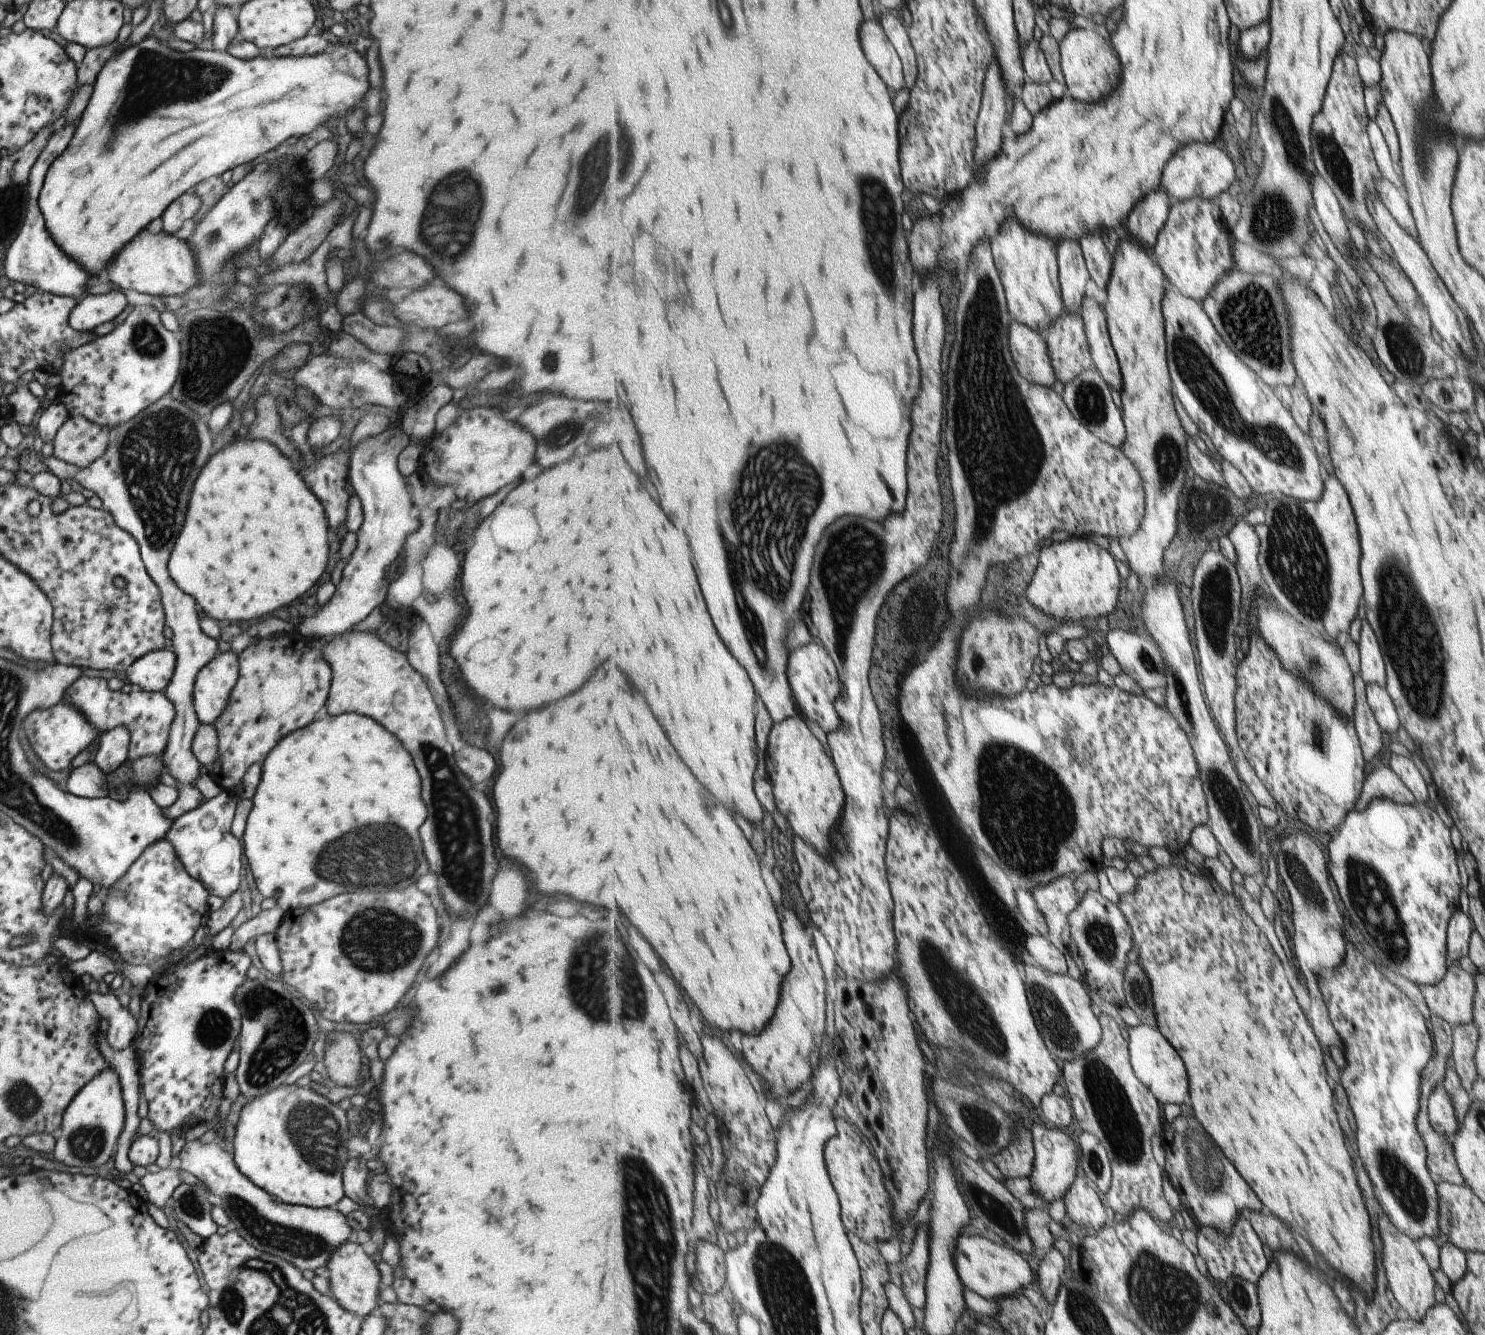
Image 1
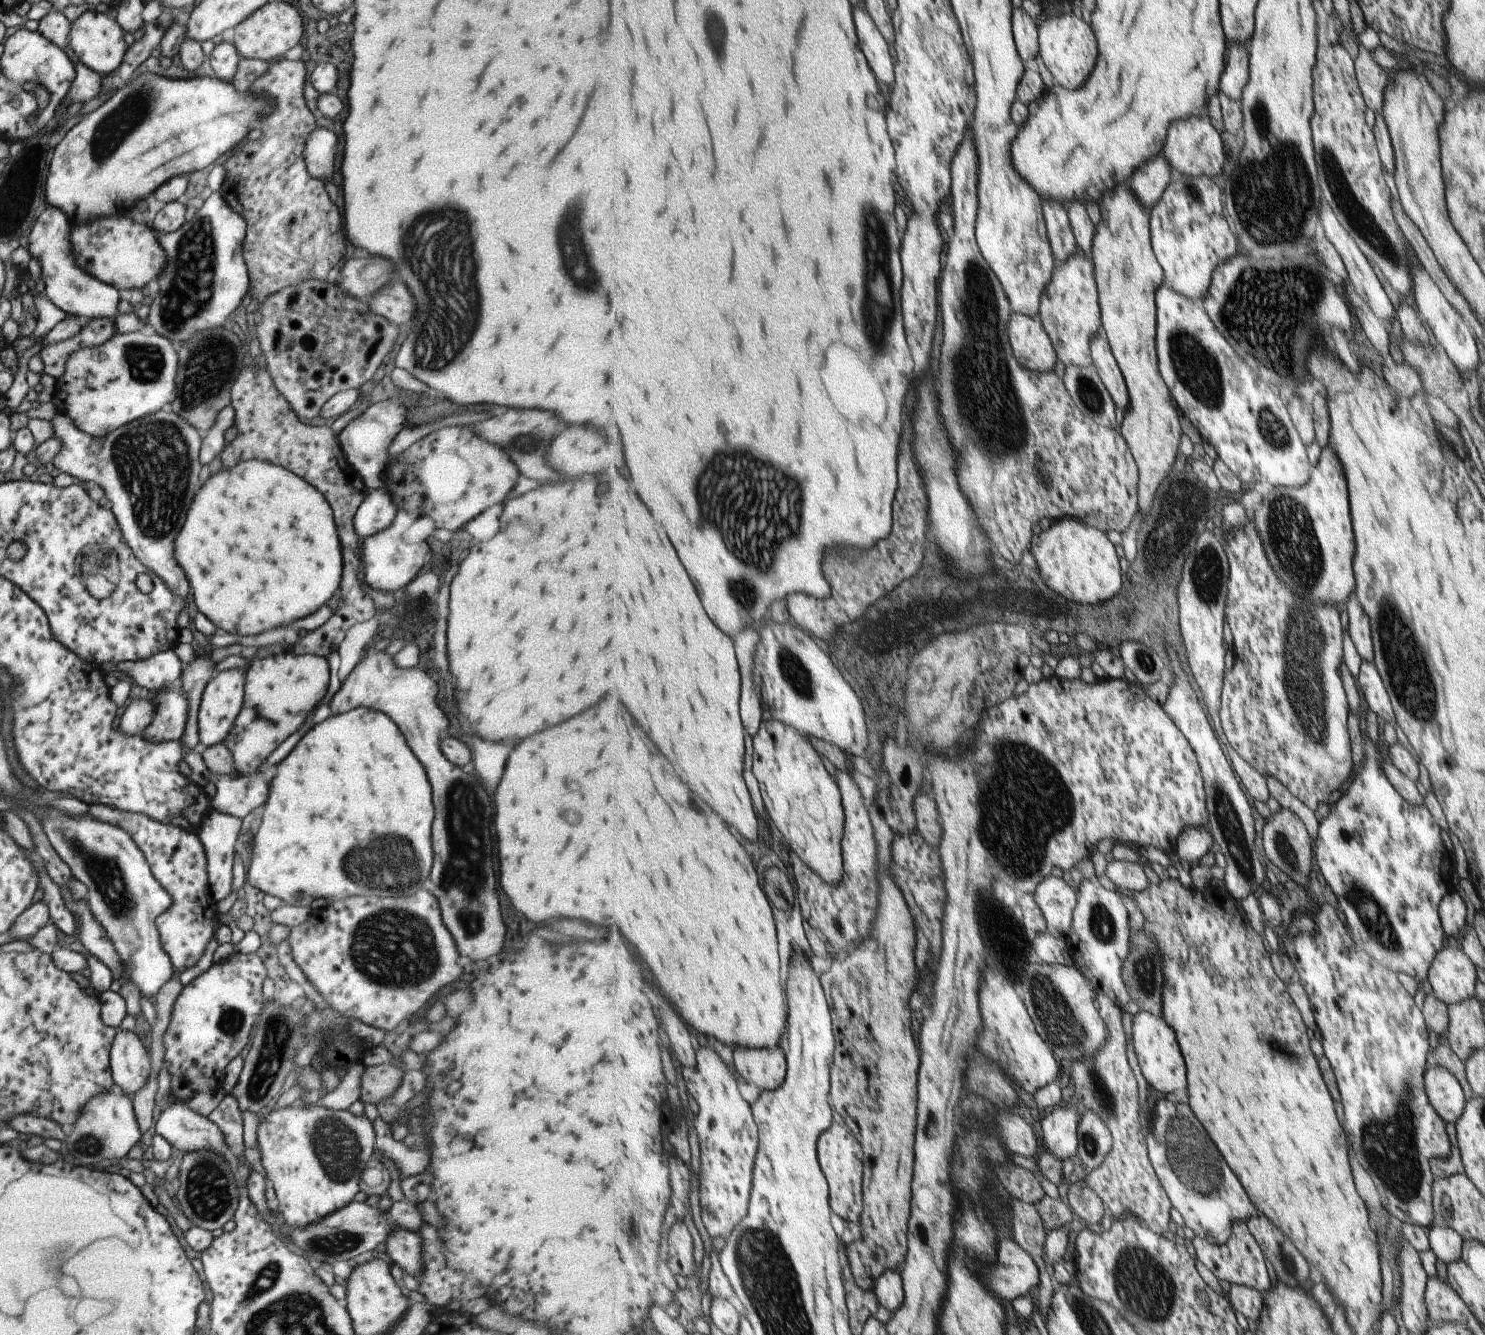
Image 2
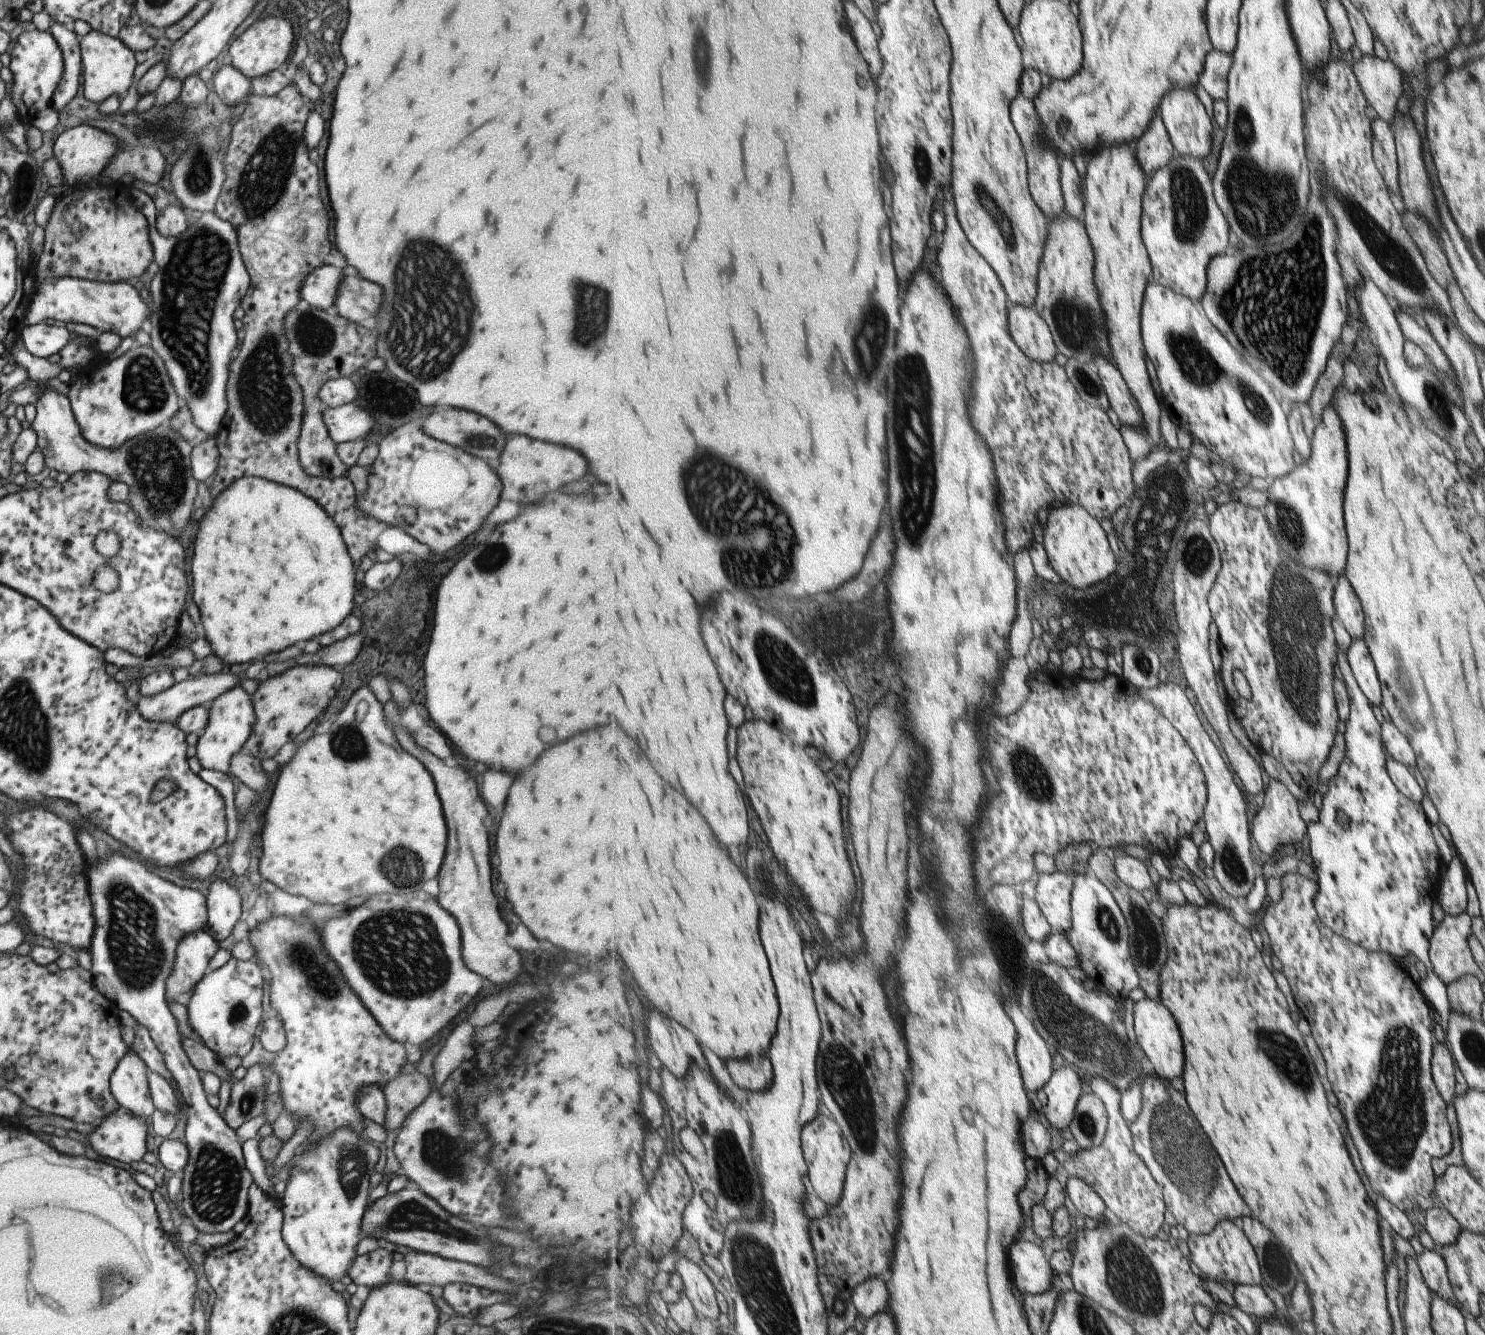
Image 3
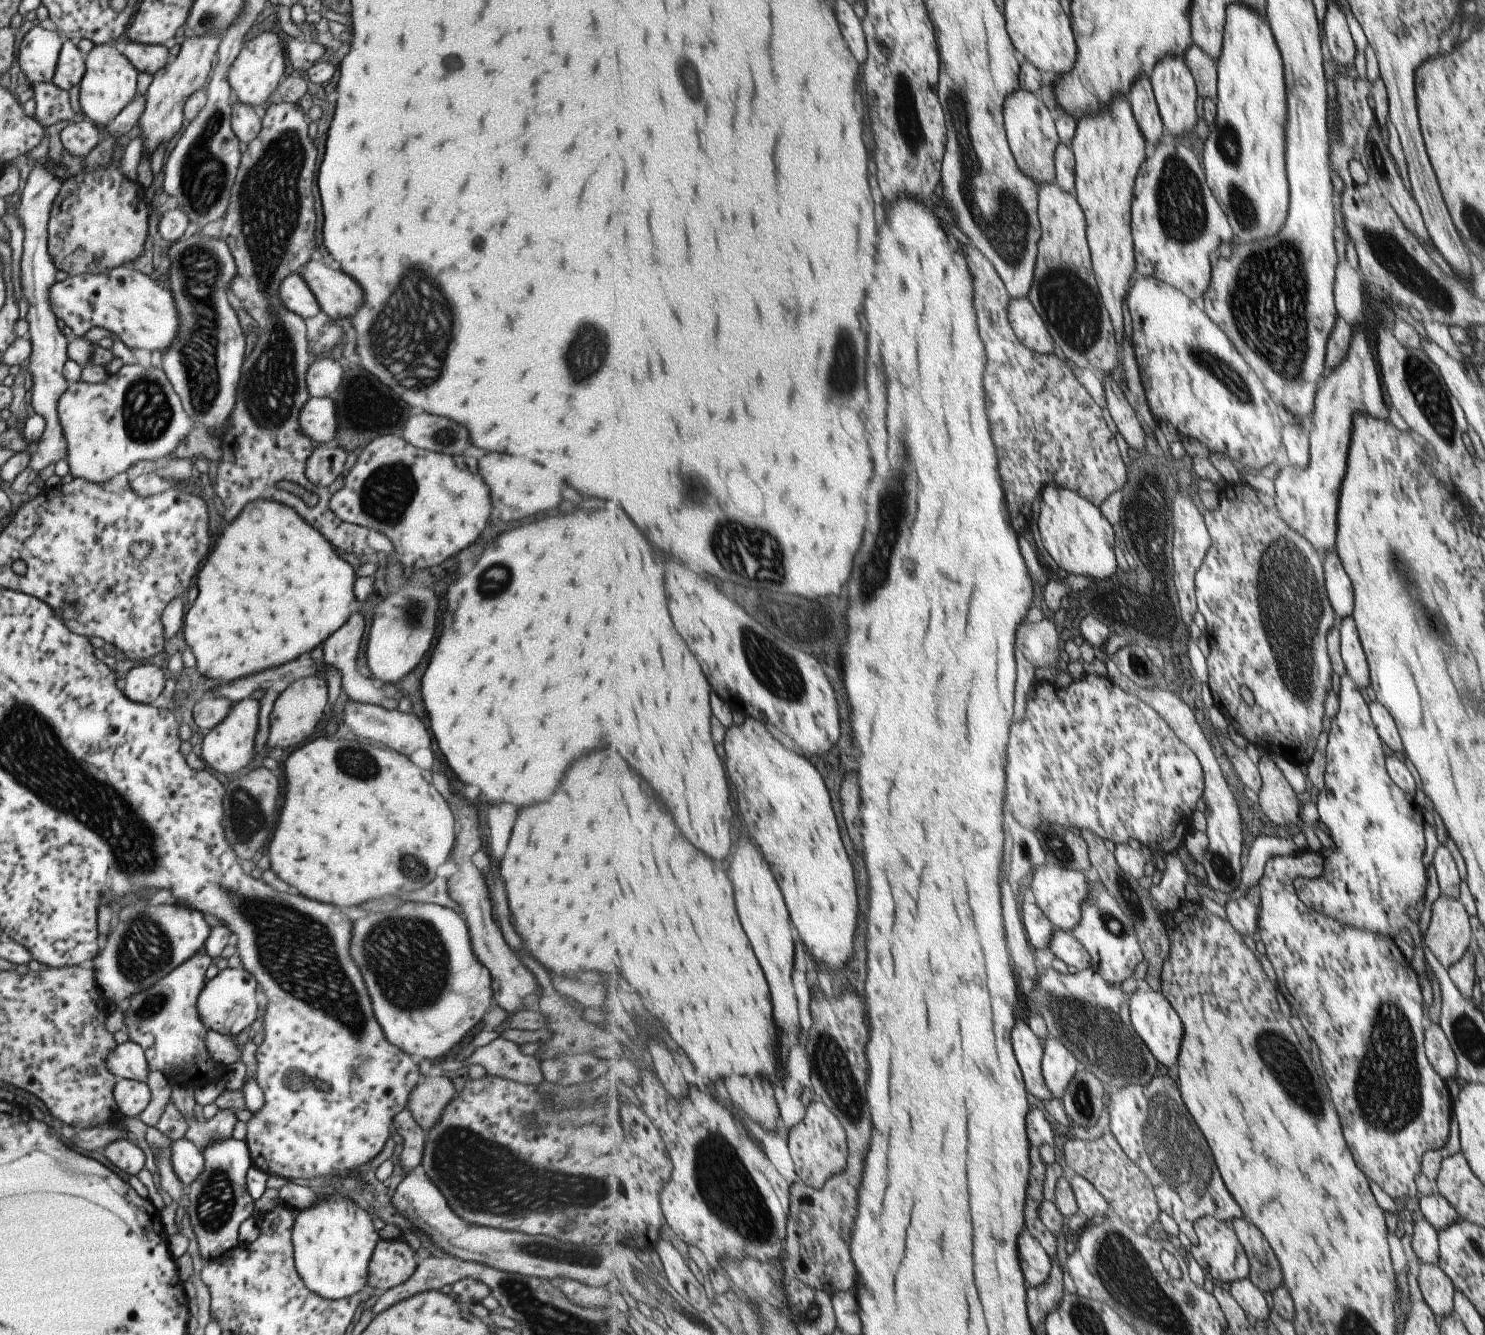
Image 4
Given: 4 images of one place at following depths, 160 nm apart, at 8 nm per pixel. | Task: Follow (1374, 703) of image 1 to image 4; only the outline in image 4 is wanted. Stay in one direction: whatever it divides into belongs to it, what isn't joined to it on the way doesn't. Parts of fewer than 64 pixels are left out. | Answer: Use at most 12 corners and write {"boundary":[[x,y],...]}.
{"boundary":[[1351,616],[1339,620],[1340,657],[1357,686],[1370,685]]}

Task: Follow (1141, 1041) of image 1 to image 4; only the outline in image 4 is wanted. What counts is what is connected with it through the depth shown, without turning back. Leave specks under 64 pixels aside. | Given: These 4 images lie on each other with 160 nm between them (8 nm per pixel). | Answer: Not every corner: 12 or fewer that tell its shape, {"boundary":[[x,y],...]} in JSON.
{"boundary":[[1162,991],[1129,999],[1132,1023],[1158,1062],[1180,1060],[1184,1022]]}

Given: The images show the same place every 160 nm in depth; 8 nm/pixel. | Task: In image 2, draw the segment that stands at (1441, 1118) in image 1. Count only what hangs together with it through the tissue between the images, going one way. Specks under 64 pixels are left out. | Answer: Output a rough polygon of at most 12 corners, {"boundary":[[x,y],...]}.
{"boundary":[[1429,1069],[1425,1094],[1445,1124],[1466,1101],[1447,1069]]}

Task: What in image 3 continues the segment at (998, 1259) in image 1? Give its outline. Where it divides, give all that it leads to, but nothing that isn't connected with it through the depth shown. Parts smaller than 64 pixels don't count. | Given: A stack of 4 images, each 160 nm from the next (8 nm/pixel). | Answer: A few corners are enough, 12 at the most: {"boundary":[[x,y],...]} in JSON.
{"boundary":[[1041,1245],[1011,1246],[1013,1280],[1023,1294],[1044,1294],[1057,1277]]}

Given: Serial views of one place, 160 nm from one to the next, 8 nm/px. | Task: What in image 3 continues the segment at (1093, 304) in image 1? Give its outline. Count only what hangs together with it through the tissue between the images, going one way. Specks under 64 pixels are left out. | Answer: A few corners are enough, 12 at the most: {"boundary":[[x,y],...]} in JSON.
{"boundary":[[1095,359],[1122,425],[1143,428],[1136,396],[1116,364]]}

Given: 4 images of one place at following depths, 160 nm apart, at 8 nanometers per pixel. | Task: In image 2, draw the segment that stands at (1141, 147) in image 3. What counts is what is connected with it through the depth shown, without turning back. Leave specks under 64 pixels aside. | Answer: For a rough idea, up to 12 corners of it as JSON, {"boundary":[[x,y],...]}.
{"boundary":[[1162,153],[1131,190],[1151,210],[1172,183],[1174,170]]}

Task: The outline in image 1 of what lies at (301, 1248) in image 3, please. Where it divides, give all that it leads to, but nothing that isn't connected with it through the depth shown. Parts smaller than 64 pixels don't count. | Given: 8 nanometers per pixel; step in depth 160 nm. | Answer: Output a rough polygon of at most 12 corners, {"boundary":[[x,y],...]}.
{"boundary":[[310,1087],[241,1107],[237,1170],[282,1203],[335,1208],[345,1112]]}

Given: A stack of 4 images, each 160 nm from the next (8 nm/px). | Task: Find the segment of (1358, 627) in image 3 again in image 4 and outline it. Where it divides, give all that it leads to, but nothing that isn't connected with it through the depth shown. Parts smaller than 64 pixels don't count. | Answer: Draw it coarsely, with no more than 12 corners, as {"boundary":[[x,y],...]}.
{"boundary":[[1336,553],[1323,565],[1328,601],[1339,620],[1354,607],[1351,581]]}

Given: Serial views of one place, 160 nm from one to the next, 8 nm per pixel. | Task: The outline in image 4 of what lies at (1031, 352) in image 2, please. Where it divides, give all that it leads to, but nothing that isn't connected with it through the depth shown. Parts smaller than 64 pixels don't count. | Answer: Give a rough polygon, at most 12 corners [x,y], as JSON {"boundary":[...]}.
{"boundary":[[1029,298],[1011,299],[1011,326],[1031,350],[1053,355],[1056,342]]}

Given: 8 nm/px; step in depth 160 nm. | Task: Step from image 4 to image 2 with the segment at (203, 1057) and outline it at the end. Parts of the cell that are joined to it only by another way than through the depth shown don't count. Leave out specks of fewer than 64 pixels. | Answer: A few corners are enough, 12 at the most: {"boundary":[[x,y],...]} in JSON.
{"boundary":[[88,806],[133,834],[171,899],[154,920],[180,973],[217,918],[205,854],[187,829],[141,812]]}

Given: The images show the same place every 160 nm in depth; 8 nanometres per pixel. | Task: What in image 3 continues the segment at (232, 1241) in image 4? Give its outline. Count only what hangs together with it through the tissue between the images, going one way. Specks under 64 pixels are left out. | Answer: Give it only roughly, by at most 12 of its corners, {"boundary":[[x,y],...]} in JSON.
{"boundary":[[111,852],[86,866],[95,990],[144,1026],[187,1106],[181,1208],[245,1218],[241,1143],[205,1099],[165,980],[206,900]]}

